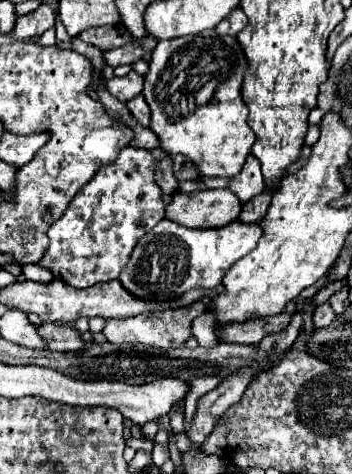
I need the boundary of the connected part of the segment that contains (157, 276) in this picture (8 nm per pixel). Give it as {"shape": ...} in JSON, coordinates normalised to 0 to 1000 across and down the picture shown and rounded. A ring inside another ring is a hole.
{"shape":[[[457,464],[440,481],[429,481],[378,523],[366,553],[338,578],[344,603],[401,629],[435,637],[474,637],[520,624],[548,608],[605,612],[628,599],[651,561],[707,536],[736,511],[747,485],[736,473],[685,473],[656,468],[639,481],[514,481],[480,464]]]}

